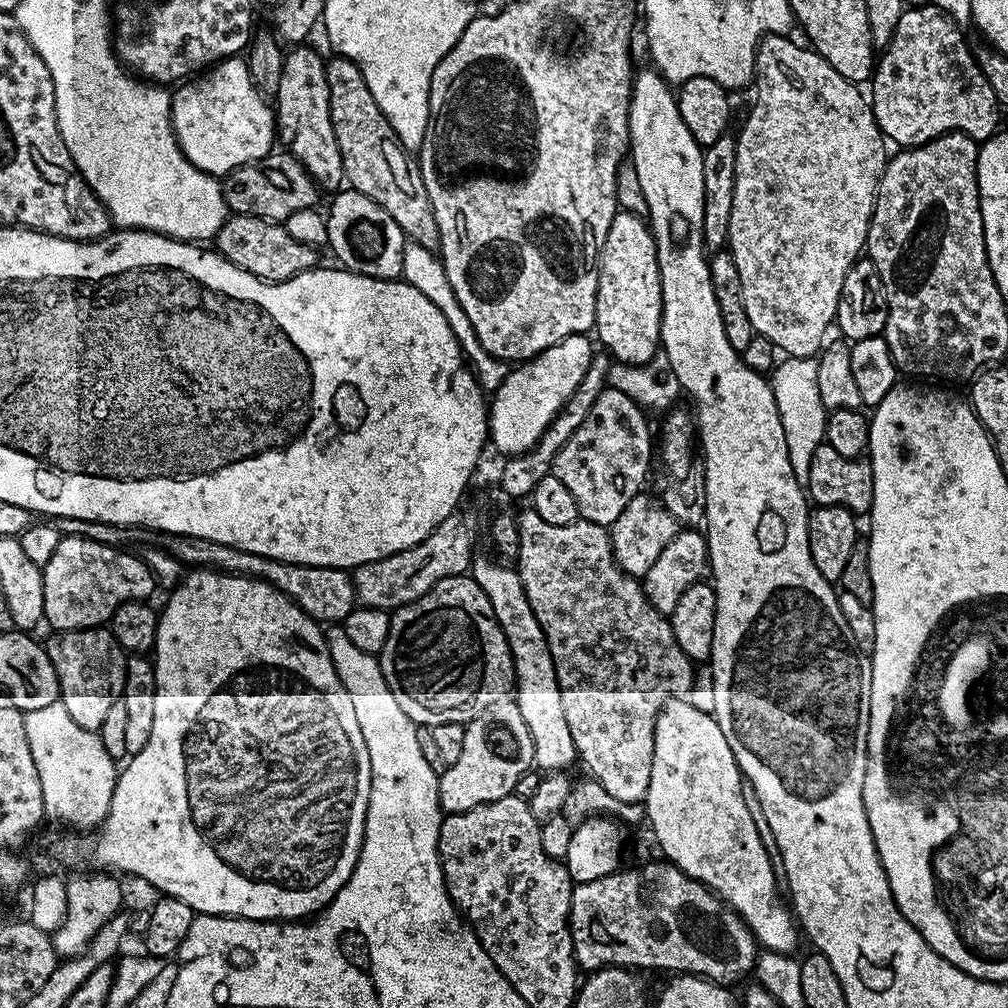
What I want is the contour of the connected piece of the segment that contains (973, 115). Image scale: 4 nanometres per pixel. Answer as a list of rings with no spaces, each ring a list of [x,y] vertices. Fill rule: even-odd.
[[[924,4],[921,8],[905,7],[894,38],[879,53],[870,81],[870,103],[876,125],[889,141],[901,149],[916,148],[948,132],[965,132],[977,142],[989,140],[996,135],[1002,109],[996,103],[996,95],[986,82],[973,49],[968,49],[960,28],[936,4]]]

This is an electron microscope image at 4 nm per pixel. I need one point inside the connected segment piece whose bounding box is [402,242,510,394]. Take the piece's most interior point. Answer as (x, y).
(421, 267)

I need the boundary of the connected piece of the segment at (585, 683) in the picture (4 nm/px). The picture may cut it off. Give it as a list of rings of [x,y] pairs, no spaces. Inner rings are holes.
[[[531,510],[519,513],[516,525],[520,535],[520,549],[515,563],[522,578],[522,586],[526,590],[526,598],[530,598],[530,610],[534,610],[534,618],[538,618],[538,626],[542,626],[542,634],[546,634],[546,642],[554,658],[554,670],[558,678],[558,686],[562,690],[562,707],[566,710],[566,722],[570,726],[570,738],[574,738],[579,763],[581,765],[584,763],[588,767],[587,775],[597,780],[615,803],[641,802],[648,795],[650,766],[654,766],[655,720],[669,699],[686,693],[684,691],[691,686],[694,661],[682,650],[682,646],[678,646],[671,619],[661,614],[646,598],[643,583],[637,577],[626,574],[616,564],[612,553],[612,537],[605,525],[578,519],[570,526],[550,526],[550,522],[542,522],[542,518],[538,518],[538,514]]]

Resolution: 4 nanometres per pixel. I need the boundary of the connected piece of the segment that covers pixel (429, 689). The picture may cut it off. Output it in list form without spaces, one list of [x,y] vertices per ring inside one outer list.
[[[465,574],[463,576],[442,578],[442,582],[438,582],[430,591],[422,594],[422,598],[395,609],[391,613],[391,618],[390,634],[386,638],[386,646],[378,654],[380,668],[384,671],[386,686],[390,686],[394,699],[398,701],[398,706],[402,706],[402,710],[406,710],[408,717],[418,726],[431,726],[442,722],[458,722],[459,724],[467,725],[468,721],[476,716],[481,716],[486,709],[499,704],[501,700],[505,699],[513,691],[514,673],[512,671],[510,646],[506,642],[504,631],[500,629],[498,622],[494,618],[494,610],[490,606],[490,598],[486,598],[482,586],[478,586],[478,582],[473,580],[471,575]]]

